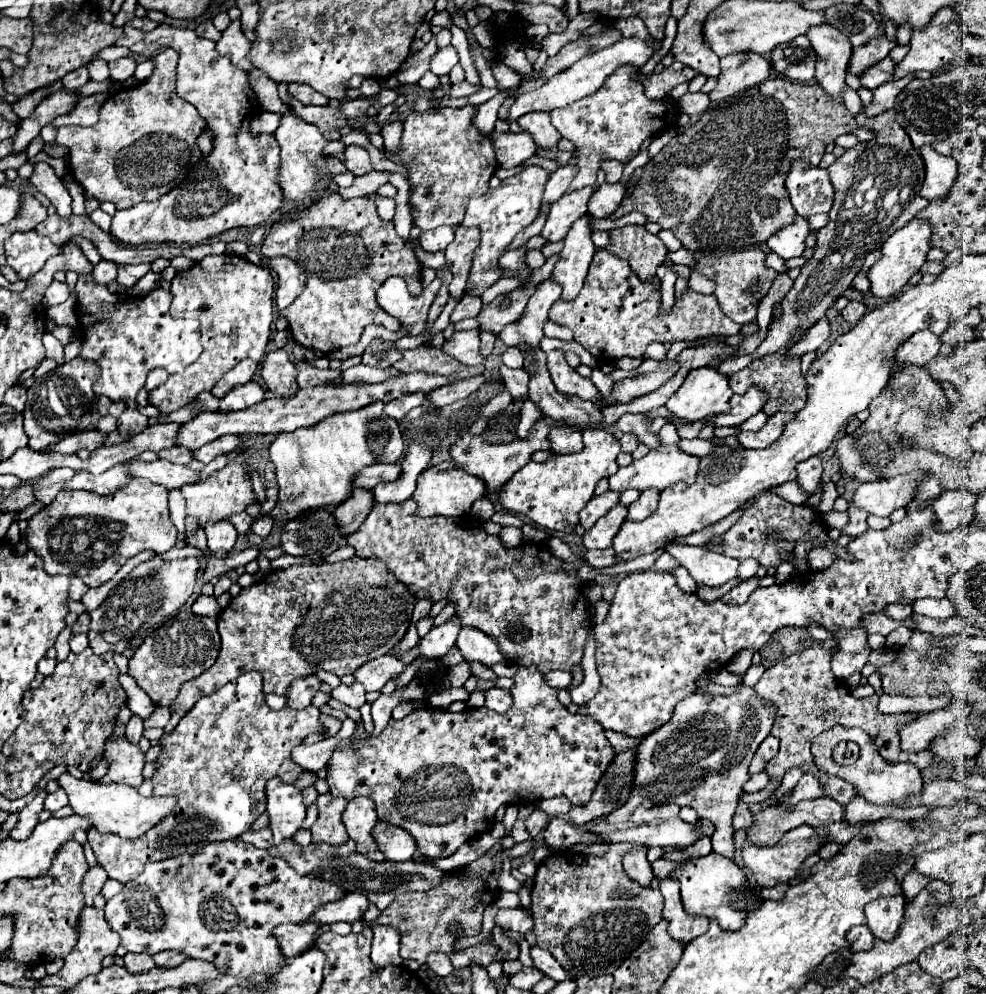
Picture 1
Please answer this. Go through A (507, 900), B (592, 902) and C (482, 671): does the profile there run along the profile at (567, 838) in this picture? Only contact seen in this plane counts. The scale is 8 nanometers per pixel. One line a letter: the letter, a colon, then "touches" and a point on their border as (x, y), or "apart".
A: apart
B: touches (561, 849)
C: apart

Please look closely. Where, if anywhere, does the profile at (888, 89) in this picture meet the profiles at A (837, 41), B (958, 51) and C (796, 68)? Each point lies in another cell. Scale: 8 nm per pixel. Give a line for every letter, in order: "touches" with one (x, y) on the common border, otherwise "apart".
A: apart
B: touches (903, 76)
C: apart

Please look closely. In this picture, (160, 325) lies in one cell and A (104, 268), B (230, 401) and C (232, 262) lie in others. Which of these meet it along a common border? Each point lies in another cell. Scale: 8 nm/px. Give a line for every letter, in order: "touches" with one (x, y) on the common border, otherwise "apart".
A: touches (95, 283)
B: apart
C: touches (186, 319)

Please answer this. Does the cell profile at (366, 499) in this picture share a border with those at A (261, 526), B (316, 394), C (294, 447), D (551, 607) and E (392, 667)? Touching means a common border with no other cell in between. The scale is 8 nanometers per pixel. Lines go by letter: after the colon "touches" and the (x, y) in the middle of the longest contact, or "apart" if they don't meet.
A: apart
B: apart
C: touches (347, 498)
D: touches (362, 522)
E: apart

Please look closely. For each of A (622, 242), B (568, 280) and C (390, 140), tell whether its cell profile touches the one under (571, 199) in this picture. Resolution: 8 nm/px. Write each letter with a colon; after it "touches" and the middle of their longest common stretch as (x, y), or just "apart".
A: apart
B: touches (573, 223)
C: apart

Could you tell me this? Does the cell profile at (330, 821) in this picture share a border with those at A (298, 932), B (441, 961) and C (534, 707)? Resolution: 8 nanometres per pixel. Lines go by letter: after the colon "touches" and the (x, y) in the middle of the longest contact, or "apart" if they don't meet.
A: apart
B: apart
C: touches (337, 796)

